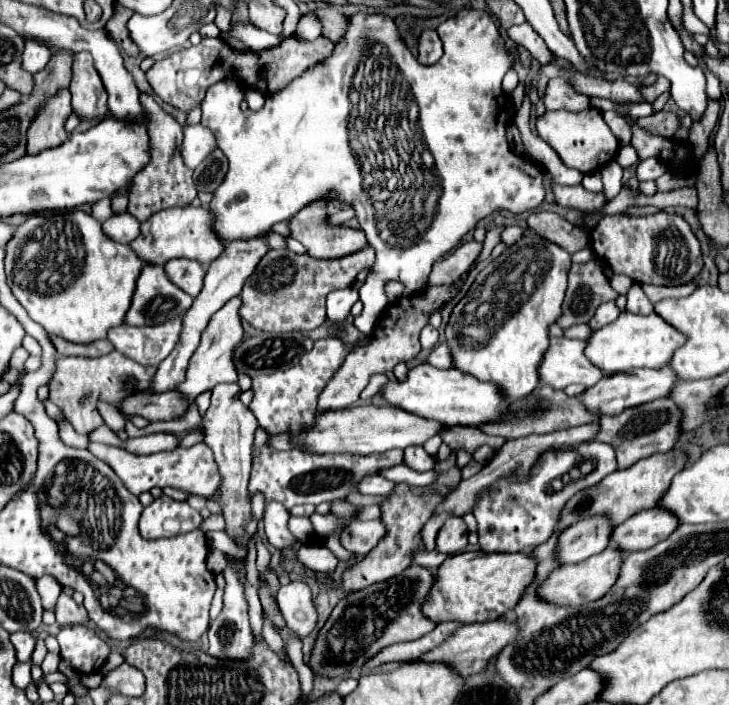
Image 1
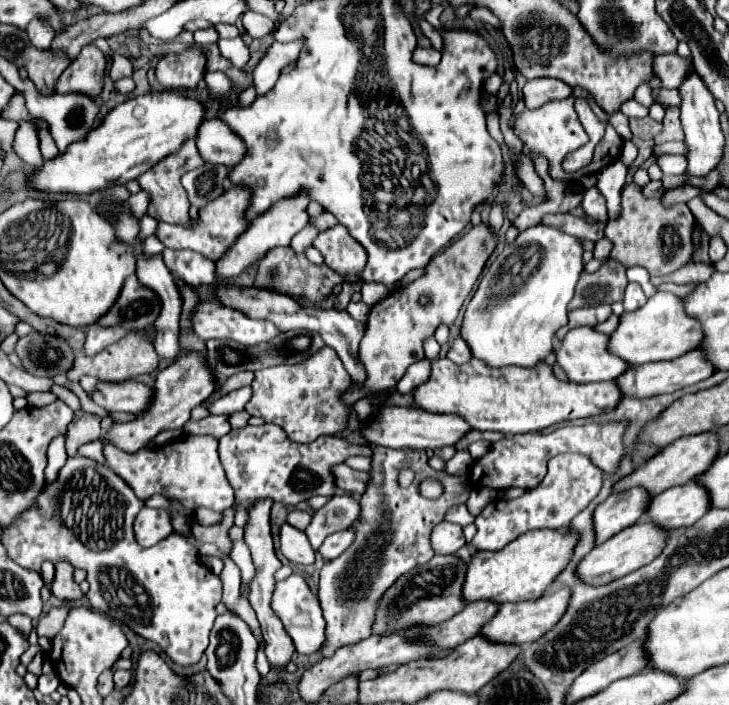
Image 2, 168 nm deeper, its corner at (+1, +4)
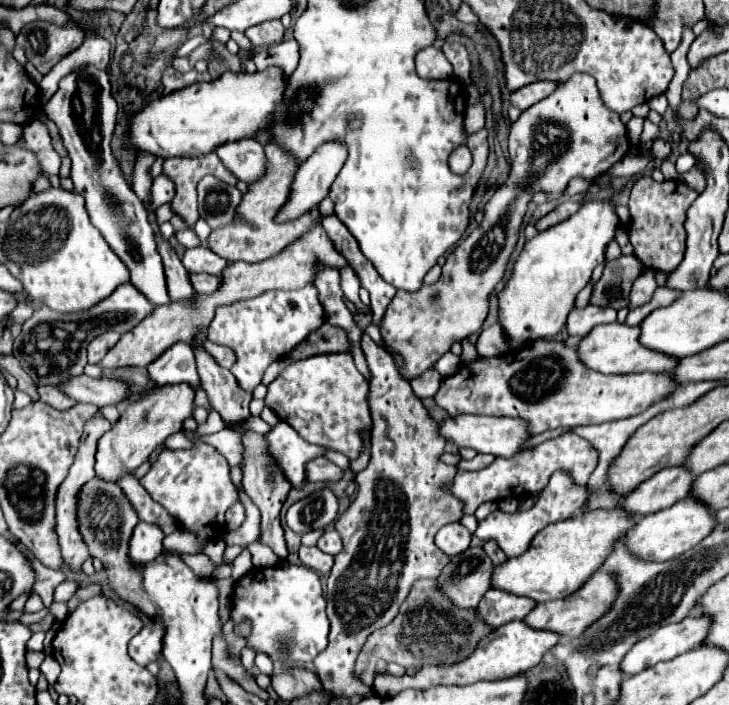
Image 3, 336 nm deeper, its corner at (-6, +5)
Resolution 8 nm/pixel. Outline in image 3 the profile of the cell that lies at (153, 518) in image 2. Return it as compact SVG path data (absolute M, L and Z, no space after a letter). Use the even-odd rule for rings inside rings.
M139 521L129 539L129 557L135 563L149 563L163 553L163 531L157 525Z

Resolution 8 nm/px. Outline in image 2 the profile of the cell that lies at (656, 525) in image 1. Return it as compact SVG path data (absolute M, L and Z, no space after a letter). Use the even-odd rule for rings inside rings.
M690 480L684 486L670 488L654 496L644 516L668 532L692 526L696 520L700 520L700 516L704 516L704 512L708 512L708 498L704 496L704 488Z

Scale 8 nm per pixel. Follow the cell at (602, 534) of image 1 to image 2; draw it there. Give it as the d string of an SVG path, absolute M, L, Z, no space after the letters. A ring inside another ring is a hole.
M632 488L628 492L610 494L604 502L600 502L594 510L594 538L596 546L618 534L620 530L636 524L648 506L648 496L644 496L642 488Z

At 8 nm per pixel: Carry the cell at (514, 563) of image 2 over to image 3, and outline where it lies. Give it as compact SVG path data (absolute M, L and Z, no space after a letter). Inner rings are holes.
M593 509L573 515L567 521L547 525L539 535L535 535L527 553L519 559L509 559L495 567L493 587L515 595L531 597L535 601L565 599L575 593L591 573L595 573L605 559L615 551L615 543L625 537L625 533L635 525L635 515L625 509Z

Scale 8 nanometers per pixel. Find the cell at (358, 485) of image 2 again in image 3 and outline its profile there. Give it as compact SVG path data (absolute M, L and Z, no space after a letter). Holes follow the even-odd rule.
M315 457L307 463L307 469L305 469L305 477L307 481L323 481L323 483L335 483L339 481L343 475L343 471L333 465L331 461L327 461L325 457Z

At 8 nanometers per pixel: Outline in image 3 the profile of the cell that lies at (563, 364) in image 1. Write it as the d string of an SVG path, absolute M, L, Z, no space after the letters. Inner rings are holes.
M609 323L603 327L595 327L579 345L579 355L587 367L605 373L605 375L625 375L625 373L643 373L643 371L653 371L653 373L669 373L677 365L677 357L671 359L671 355L653 351L639 341L641 327L629 327L621 323Z

